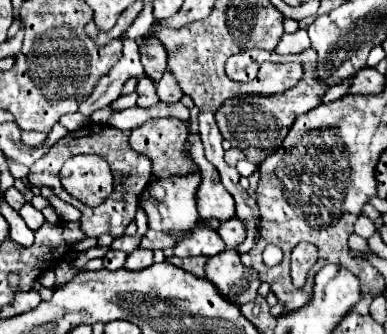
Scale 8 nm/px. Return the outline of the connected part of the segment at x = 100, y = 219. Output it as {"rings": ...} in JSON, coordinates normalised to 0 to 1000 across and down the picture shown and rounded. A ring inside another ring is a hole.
{"rings":[[[227,371],[222,389],[207,389],[207,395],[186,395],[176,413],[160,413],[150,431],[140,431],[119,467],[109,467],[103,479],[93,479],[83,497],[78,497],[78,521],[72,521],[72,545],[109,563],[109,557],[124,557],[140,569],[140,581],[150,593],[160,593],[165,605],[186,611],[191,623],[202,623],[212,635],[212,653],[207,653],[207,683],[217,689],[222,707],[233,713],[253,713],[258,701],[284,701],[295,713],[310,713],[326,689],[326,677],[346,659],[346,641],[357,629],[357,581],[362,569],[372,569],[372,557],[382,551],[388,539],[388,479],[357,455],[346,455],[336,437],[331,437],[331,407],[336,395],[331,389],[305,389],[295,377],[279,377],[279,371]],[[196,461],[253,461],[264,467],[284,503],[289,503],[289,521],[295,521],[295,575],[253,617],[253,623],[227,623],[217,617],[212,605],[191,599],[160,557],[155,557],[155,503],[160,491],[171,485],[171,473],[186,473]]]}

